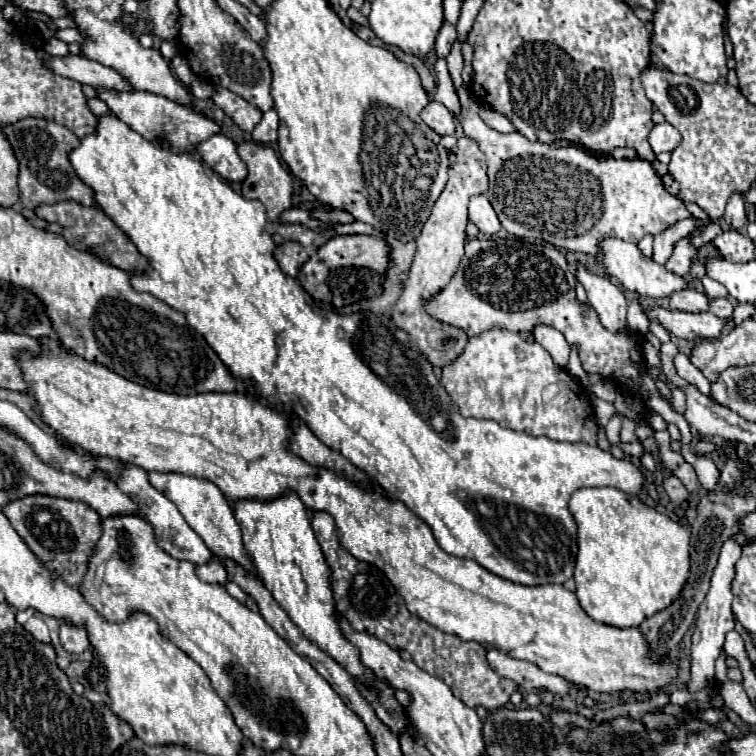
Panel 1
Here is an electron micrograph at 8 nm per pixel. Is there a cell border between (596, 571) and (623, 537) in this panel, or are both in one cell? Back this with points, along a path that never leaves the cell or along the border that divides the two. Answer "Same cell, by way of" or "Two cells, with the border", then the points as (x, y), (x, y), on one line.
Same cell, by way of (621, 562)

